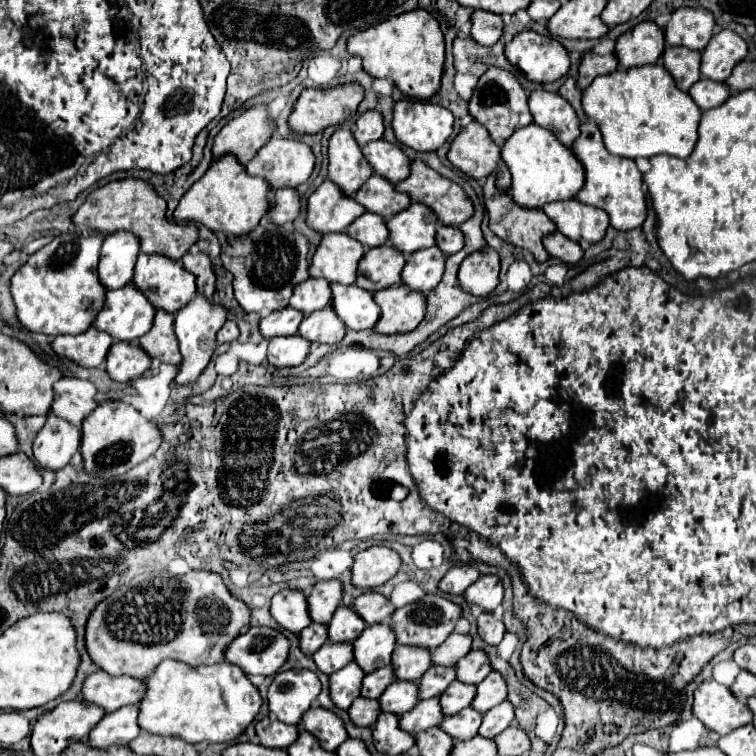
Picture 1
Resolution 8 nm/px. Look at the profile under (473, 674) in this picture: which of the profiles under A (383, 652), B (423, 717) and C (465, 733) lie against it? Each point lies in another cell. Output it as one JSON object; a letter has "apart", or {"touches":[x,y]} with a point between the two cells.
{"A":"apart","B":"apart","C":"apart"}

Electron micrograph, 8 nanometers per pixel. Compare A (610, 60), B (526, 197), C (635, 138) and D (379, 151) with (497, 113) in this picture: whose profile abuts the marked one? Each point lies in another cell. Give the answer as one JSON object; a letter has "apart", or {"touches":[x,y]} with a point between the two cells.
{"A":"apart","B":{"touches":[514,131]},"C":"apart","D":"apart"}

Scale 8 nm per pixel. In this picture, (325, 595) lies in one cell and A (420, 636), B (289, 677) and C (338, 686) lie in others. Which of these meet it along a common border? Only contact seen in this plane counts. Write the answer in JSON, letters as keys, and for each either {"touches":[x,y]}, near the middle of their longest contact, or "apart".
{"A":"apart","B":"apart","C":"apart"}

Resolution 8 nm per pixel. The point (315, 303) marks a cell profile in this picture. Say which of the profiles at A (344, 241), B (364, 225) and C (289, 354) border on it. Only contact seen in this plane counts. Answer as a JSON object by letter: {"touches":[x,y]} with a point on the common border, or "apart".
{"A":{"touches":[321,277]},"B":"apart","C":"apart"}

